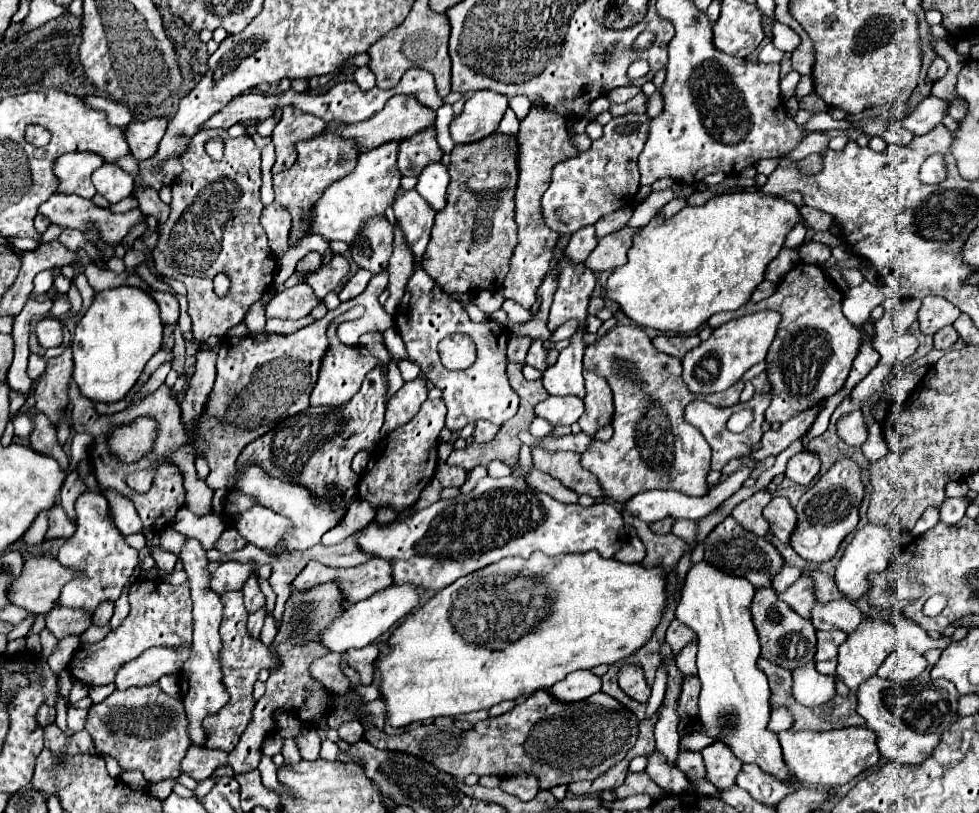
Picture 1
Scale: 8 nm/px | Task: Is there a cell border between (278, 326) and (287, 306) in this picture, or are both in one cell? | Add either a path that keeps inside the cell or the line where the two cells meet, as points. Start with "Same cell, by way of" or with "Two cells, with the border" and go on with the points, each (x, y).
Two cells, with the border (267, 319), (278, 318), (281, 320), (295, 321), (300, 320), (301, 318), (304, 318), (305, 316), (308, 316), (311, 313)

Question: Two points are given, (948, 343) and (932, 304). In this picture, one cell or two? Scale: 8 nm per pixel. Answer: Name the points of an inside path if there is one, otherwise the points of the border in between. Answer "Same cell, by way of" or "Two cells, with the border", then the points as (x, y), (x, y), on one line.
Two cells, with the border (931, 338), (937, 332), (939, 332), (941, 328), (944, 328), (945, 326), (954, 325)

